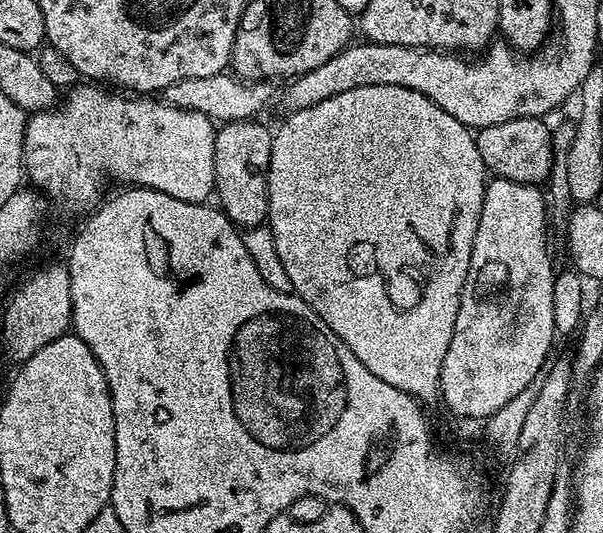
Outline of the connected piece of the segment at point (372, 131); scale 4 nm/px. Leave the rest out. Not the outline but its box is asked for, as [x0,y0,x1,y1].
[267,86,487,394]

